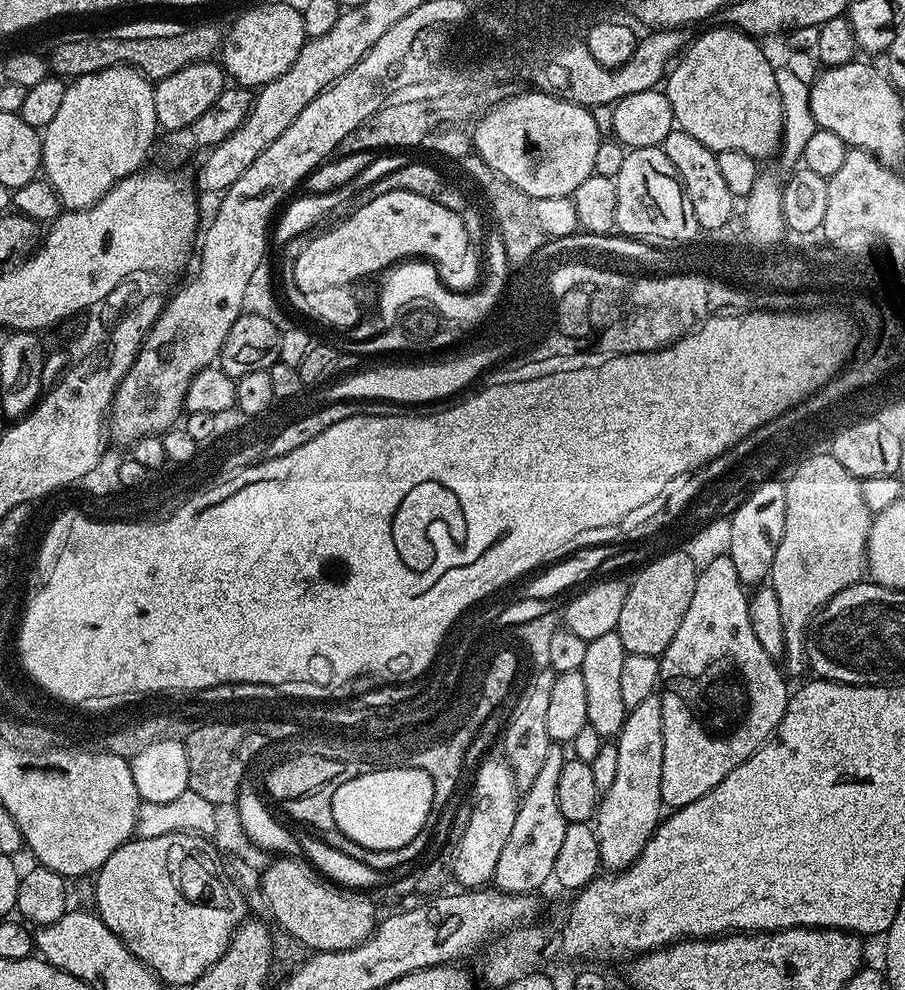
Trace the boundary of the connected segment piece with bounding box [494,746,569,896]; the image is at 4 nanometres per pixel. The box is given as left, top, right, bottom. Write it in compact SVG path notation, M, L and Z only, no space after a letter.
M553 746L546 754L546 762L542 762L534 782L530 782L530 786L523 789L519 797L520 805L514 818L514 827L510 829L510 838L506 838L506 846L502 846L502 854L498 857L494 884L499 891L523 896L536 894L544 883L552 880L554 862L558 858L558 849L562 847L562 838L566 835L566 826L569 824L566 818L562 818L562 810L558 807L558 777L562 775L562 766L566 759L564 752L563 747Z

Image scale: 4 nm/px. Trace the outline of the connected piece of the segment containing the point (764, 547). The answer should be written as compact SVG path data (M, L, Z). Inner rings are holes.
M767 479L753 487L735 505L736 513L729 519L728 557L734 562L734 570L745 586L756 586L769 579L774 554L778 554L778 542L782 542L782 530L786 530L786 490L784 484L777 480Z

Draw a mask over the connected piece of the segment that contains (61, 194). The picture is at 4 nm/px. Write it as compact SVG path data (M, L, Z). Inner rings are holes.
M107 68L77 76L68 84L66 98L50 126L42 129L40 162L43 175L54 186L61 205L68 210L94 206L122 178L145 167L144 159L158 140L153 85L135 68Z

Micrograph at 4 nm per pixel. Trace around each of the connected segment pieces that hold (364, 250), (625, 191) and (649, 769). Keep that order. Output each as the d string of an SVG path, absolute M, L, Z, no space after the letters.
M394 190L390 194L382 194L382 198L374 198L374 202L370 202L367 206L355 209L351 213L353 216L349 220L342 221L337 228L332 228L321 236L313 235L311 237L313 240L294 256L296 280L299 280L300 287L318 289L326 288L328 284L351 286L355 280L360 280L371 272L383 273L409 258L423 258L432 262L432 252L428 252L428 236L432 236L432 228L428 228L428 224L432 224L432 212L428 212L430 200L422 198L422 194Z
M663 147L625 151L622 170L614 178L618 190L615 231L645 242L692 240L698 235L694 210Z
M653 694L641 705L628 709L628 717L624 719L622 730L615 736L614 743L618 750L617 772L610 790L602 793L594 817L600 863L612 874L624 871L635 862L662 819L662 702L659 695Z

